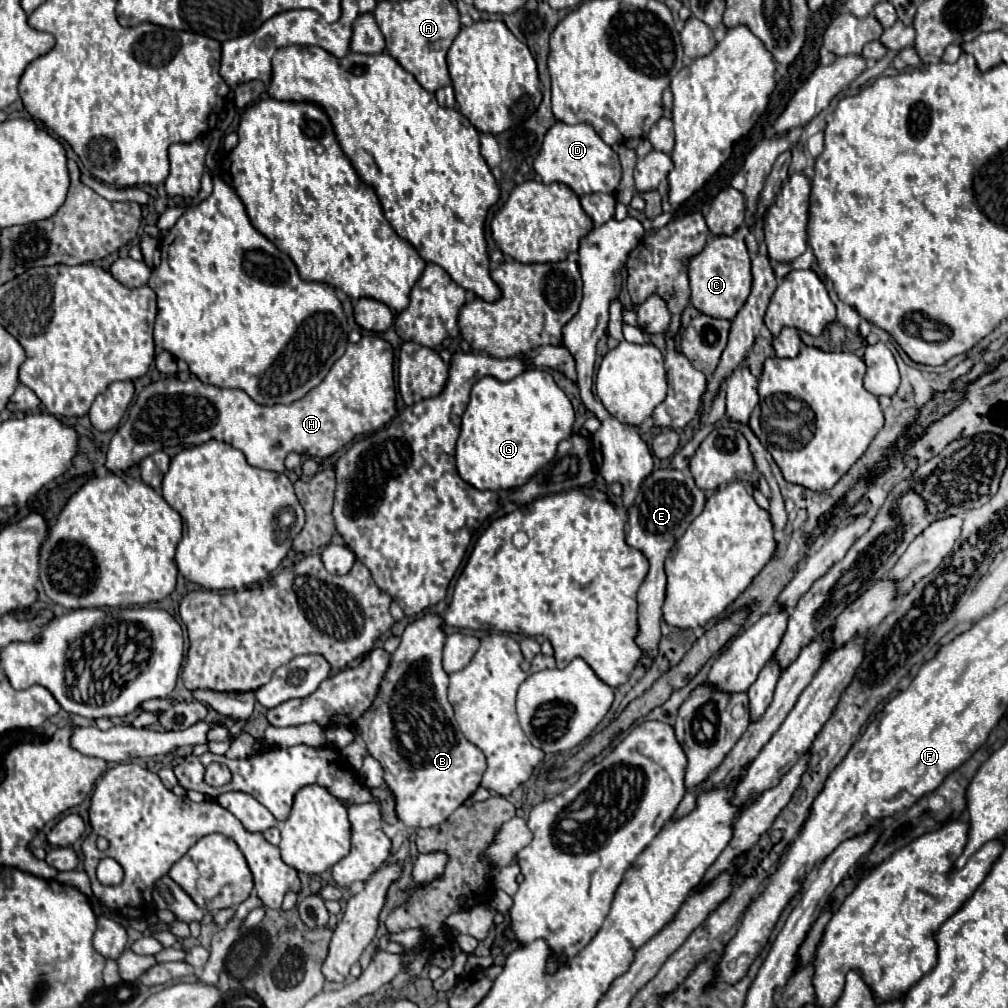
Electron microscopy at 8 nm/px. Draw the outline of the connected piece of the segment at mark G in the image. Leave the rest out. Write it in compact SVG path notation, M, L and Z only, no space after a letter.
M529 368L509 382L481 378L465 408L457 440L457 472L477 490L515 490L525 486L551 458L557 444L571 438L575 412L551 374Z

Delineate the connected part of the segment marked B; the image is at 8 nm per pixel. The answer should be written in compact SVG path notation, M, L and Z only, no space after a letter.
M425 614L423 618L409 624L401 636L399 648L391 656L391 664L379 686L377 698L373 700L371 708L353 722L357 734L367 744L369 754L375 760L379 760L379 764L385 770L385 782L397 800L399 820L405 826L413 826L413 828L429 828L447 820L449 814L455 812L479 788L481 778L487 770L485 754L463 736L457 720L437 718L435 724L427 726L425 716L433 716L433 712L453 712L447 700L449 676L441 664L443 642L445 642L445 634L441 630L439 616Z

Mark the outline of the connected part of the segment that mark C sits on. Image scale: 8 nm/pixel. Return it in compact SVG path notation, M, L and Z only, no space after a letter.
M717 236L713 238L703 252L691 258L689 264L689 284L691 284L691 302L693 306L713 318L733 320L741 306L747 302L751 294L751 260L743 240L733 236Z

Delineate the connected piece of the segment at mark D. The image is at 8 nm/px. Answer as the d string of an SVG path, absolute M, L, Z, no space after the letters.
M557 122L549 128L545 134L541 152L533 164L535 172L541 176L545 184L561 182L567 184L577 196L593 194L593 192L605 192L615 194L619 182L621 182L621 164L617 154L611 146L607 146L591 124L581 122L575 126L569 126L565 122Z

